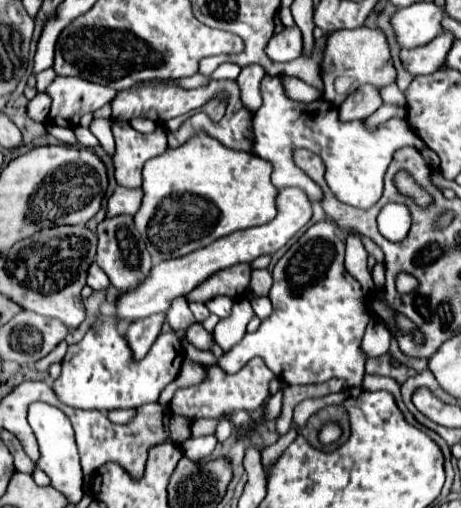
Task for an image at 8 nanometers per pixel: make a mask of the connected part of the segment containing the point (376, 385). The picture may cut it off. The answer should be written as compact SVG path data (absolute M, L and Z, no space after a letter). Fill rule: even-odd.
M365 374L363 378L363 387L367 391L378 391L385 390L389 391L393 397L395 397L395 401L397 401L397 405L405 411L407 407L403 405L403 401L401 401L401 391L399 391L399 383L395 381L395 379L391 379L391 377L379 377L379 375L370 375Z

